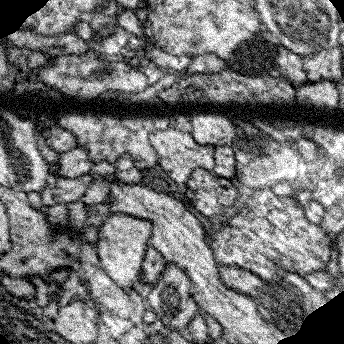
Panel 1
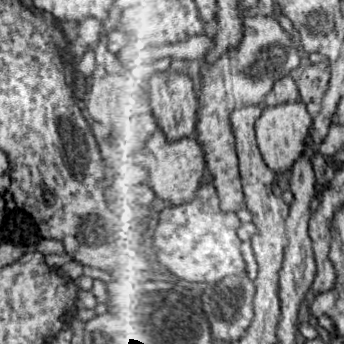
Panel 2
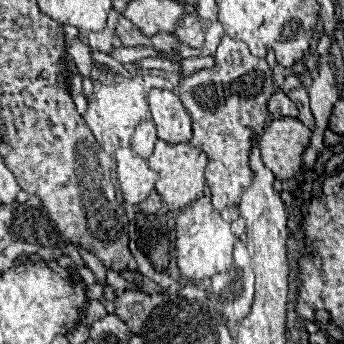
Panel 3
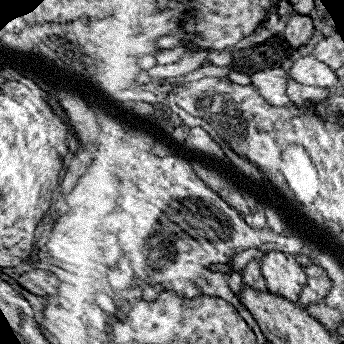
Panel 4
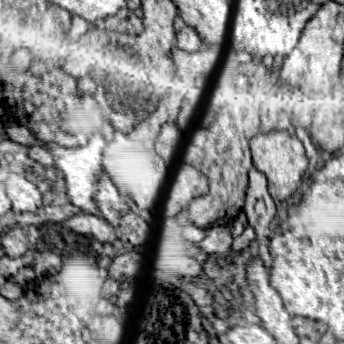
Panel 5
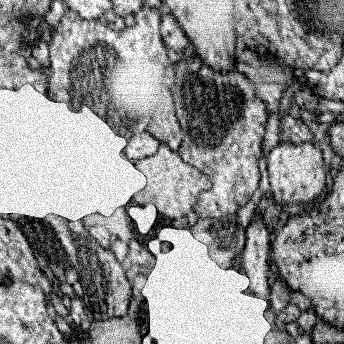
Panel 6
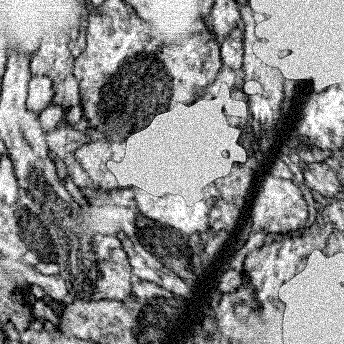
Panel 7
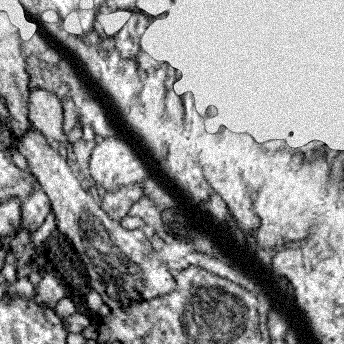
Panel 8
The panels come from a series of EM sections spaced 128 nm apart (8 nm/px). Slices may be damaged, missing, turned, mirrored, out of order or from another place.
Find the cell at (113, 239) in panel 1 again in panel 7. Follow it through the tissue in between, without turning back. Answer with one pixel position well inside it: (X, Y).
(278, 206)

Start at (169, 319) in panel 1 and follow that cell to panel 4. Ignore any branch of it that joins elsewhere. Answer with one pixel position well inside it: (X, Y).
(163, 194)

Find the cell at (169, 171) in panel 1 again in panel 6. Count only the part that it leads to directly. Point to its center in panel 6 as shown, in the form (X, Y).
(169, 186)

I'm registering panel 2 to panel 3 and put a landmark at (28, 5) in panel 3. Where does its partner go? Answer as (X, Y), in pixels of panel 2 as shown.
(30, 3)

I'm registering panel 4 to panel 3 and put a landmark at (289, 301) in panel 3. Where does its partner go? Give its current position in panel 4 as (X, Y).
(29, 87)

